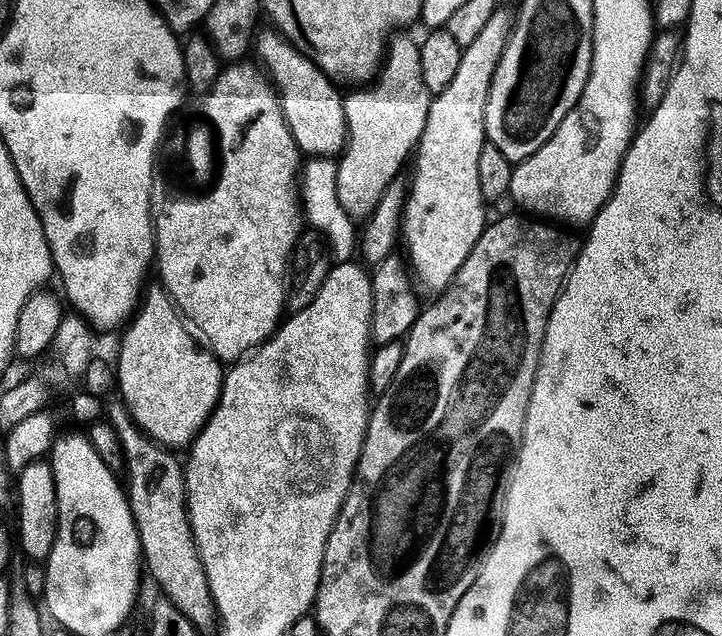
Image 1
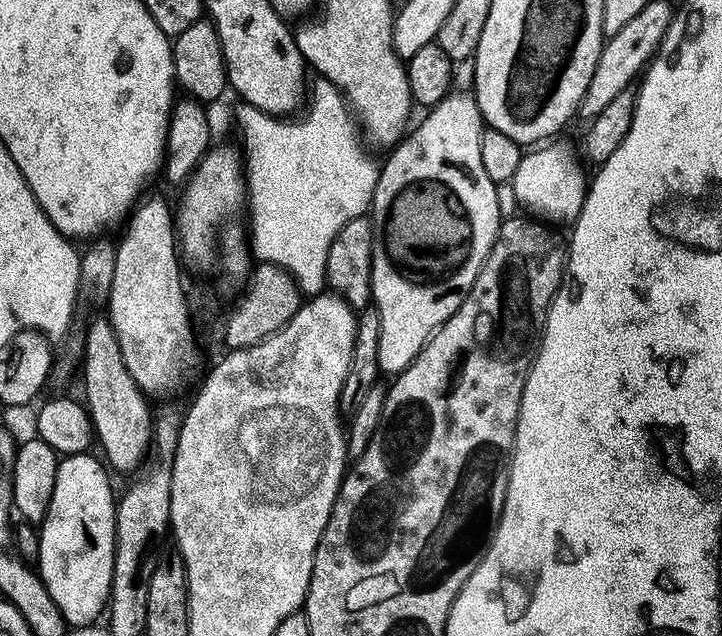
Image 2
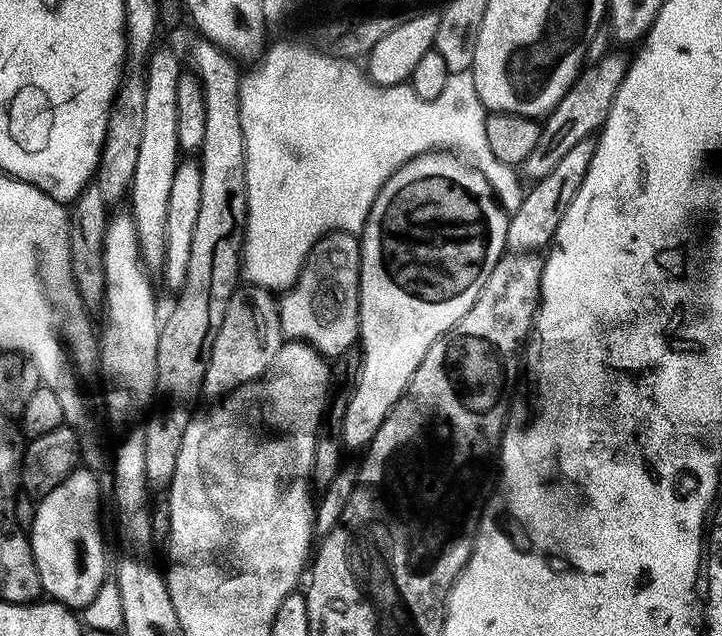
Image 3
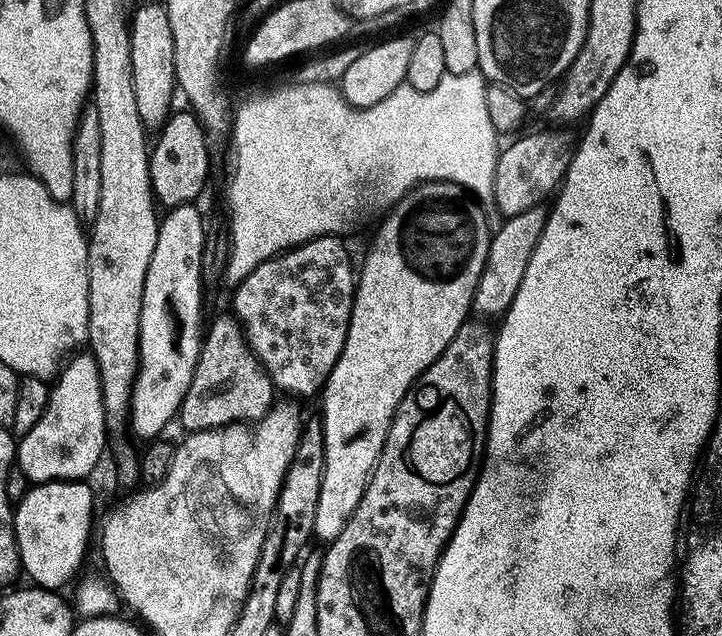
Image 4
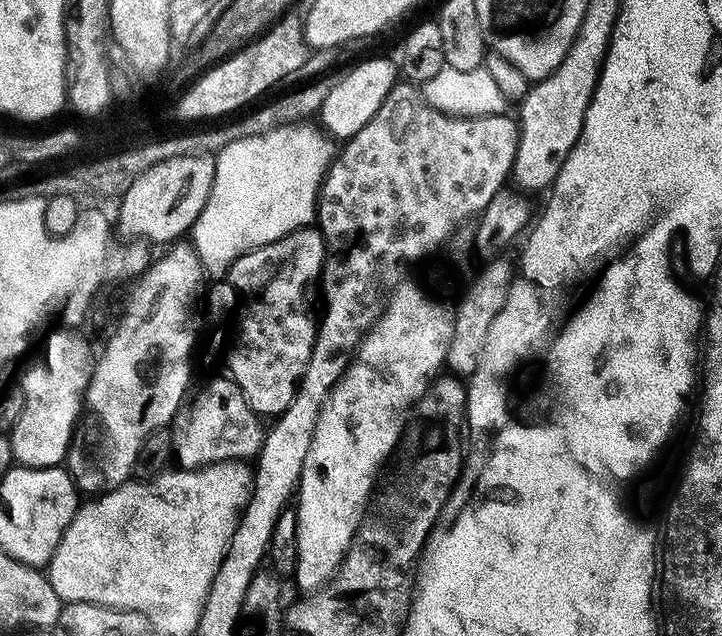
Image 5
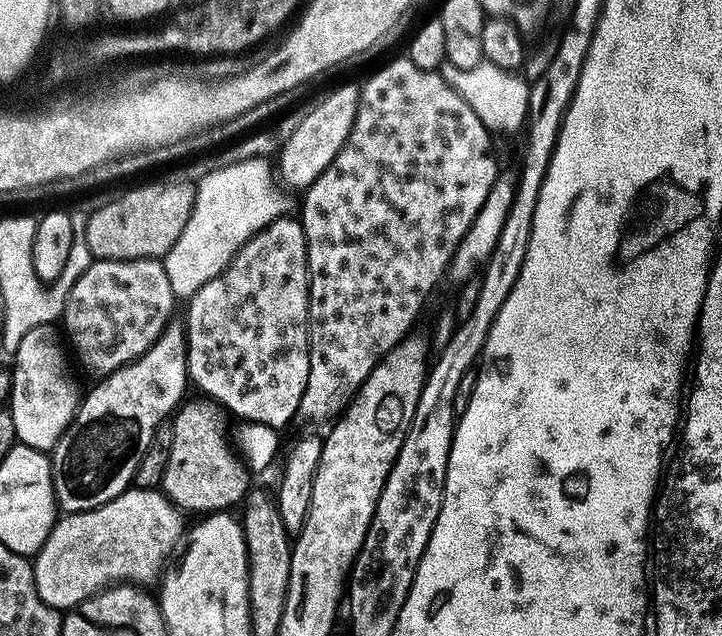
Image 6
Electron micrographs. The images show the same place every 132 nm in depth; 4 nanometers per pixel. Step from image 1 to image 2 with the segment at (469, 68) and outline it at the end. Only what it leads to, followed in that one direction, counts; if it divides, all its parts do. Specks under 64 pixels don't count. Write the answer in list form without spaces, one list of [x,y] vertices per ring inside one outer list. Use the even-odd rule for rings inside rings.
[[[449,94],[431,109],[432,112],[416,129],[413,127],[408,135],[399,141],[391,149],[392,152],[385,162],[384,168],[379,169],[376,177],[376,189],[372,195],[372,206],[370,209],[370,219],[372,221],[372,298],[371,303],[378,310],[380,315],[380,345],[378,346],[378,362],[381,373],[399,374],[414,362],[414,358],[424,349],[424,344],[434,335],[445,322],[460,309],[462,302],[471,294],[474,282],[490,254],[492,244],[496,240],[496,235],[500,233],[502,217],[498,210],[499,191],[495,184],[486,174],[482,166],[482,142],[480,133],[482,131],[482,117],[480,107],[476,105],[475,95],[456,96]]]

